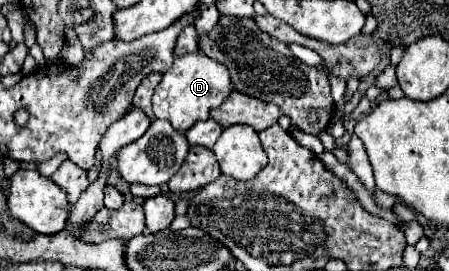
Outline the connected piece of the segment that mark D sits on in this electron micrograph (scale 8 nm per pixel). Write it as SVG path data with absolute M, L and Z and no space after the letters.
M191 52L187 56L175 56L173 66L163 74L161 82L153 92L153 114L155 118L169 120L179 132L185 132L195 120L207 120L209 110L221 106L231 94L233 86L229 72L223 64L211 60L203 52Z

